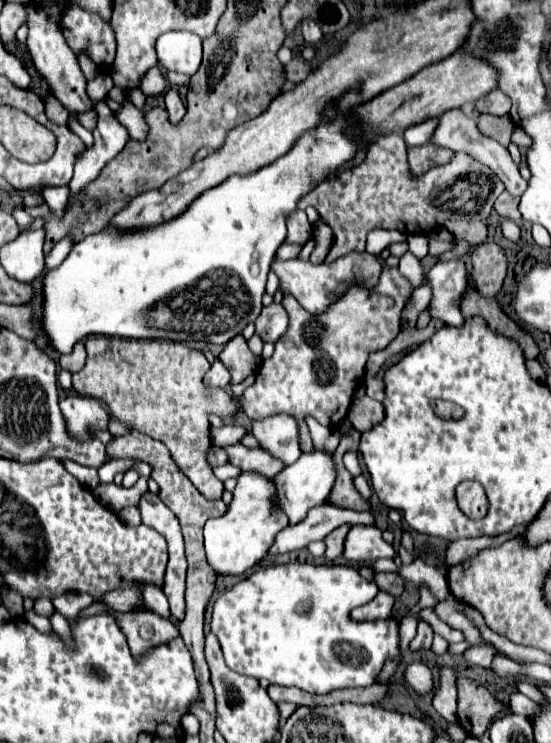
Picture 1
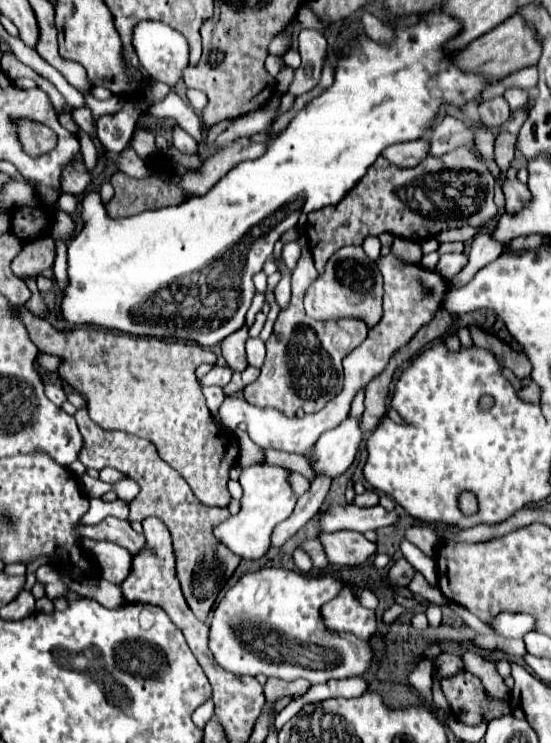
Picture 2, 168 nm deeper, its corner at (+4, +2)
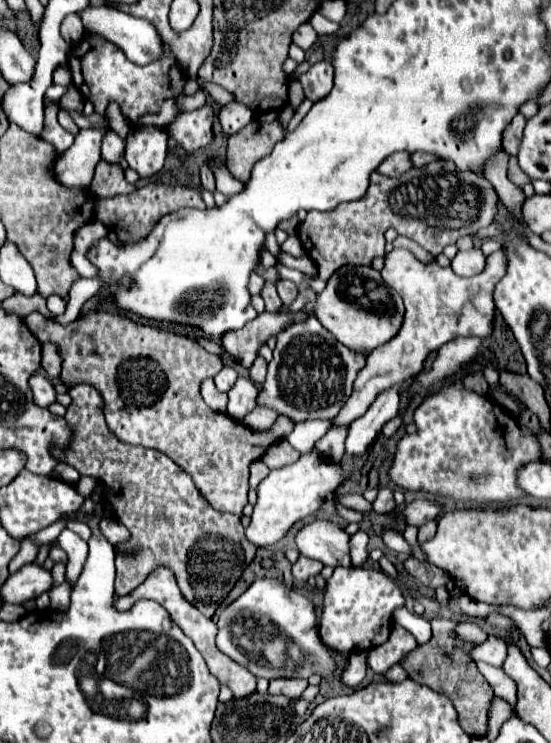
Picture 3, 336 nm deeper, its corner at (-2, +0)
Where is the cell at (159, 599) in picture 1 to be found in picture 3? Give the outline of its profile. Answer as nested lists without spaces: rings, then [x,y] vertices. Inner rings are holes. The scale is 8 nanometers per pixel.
[[[71,520],[71,522],[67,522],[67,530],[75,532],[75,534],[81,536],[83,540],[89,540],[89,536],[91,536],[91,530],[89,530],[89,526],[87,526],[85,522],[75,522],[75,520]]]

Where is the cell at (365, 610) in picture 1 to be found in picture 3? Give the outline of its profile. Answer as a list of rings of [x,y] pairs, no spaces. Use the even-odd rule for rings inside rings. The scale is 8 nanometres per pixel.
[[[337,568],[323,594],[323,614],[319,624],[321,640],[339,654],[369,652],[389,640],[393,610],[399,606],[403,606],[403,590],[387,574],[373,568]]]

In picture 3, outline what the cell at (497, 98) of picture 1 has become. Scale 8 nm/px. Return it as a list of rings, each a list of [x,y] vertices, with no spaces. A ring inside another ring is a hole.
[[[517,114],[513,118],[513,122],[509,124],[509,128],[505,130],[503,134],[503,148],[509,156],[517,156],[517,148],[519,148],[519,142],[521,142],[521,136],[523,136],[523,130],[525,130],[525,116],[523,114]]]

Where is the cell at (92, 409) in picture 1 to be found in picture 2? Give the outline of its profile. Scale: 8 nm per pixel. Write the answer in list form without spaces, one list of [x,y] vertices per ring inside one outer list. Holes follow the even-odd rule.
[[[47,382],[45,394],[47,394],[47,398],[49,398],[55,406],[61,406],[61,404],[67,400],[67,396],[65,396],[65,392],[63,392],[63,388],[61,388],[59,384],[49,384],[49,382]]]

